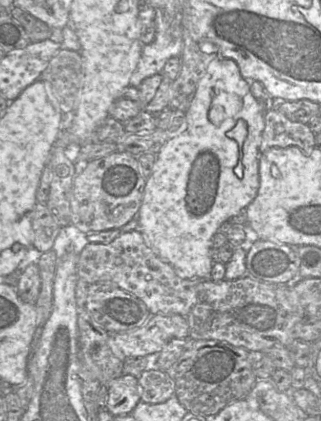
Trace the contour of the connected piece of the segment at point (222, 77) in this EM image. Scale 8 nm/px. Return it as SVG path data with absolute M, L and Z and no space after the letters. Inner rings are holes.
M216 58L212 60L206 69L204 76L199 80L193 99L186 115L186 129L180 135L170 138L156 154L156 161L152 172L146 180L144 187L143 199L139 212L137 214L138 230L144 237L147 246L161 259L168 262L175 270L176 274L182 279L210 279L213 268L213 262L210 258L210 250L212 248L212 238L218 232L222 223L229 221L232 217L245 211L247 206L254 200L259 189L259 146L262 140L262 133L265 128L265 110L258 100L250 91L250 81L242 77L236 62L228 58ZM239 120L245 123L247 135L241 148L242 157L239 155L238 144L235 140L226 136L227 131L231 130ZM240 163L243 169L242 178L238 178L234 173L234 168Z

